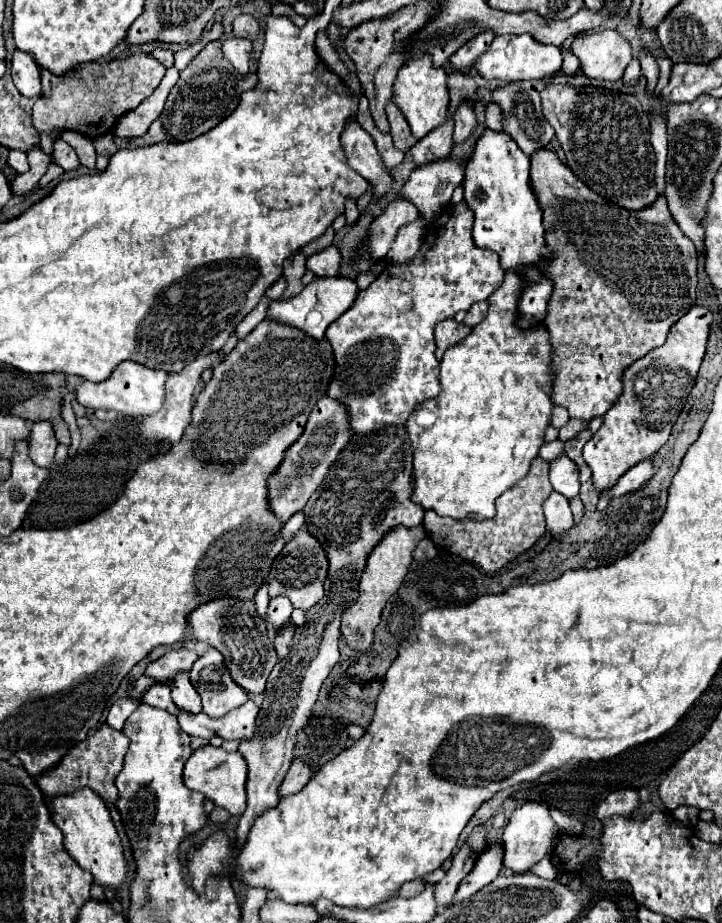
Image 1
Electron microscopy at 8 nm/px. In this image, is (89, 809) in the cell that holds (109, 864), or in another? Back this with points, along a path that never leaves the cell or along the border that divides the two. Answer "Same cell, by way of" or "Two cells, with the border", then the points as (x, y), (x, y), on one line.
Same cell, by way of (101, 823)

